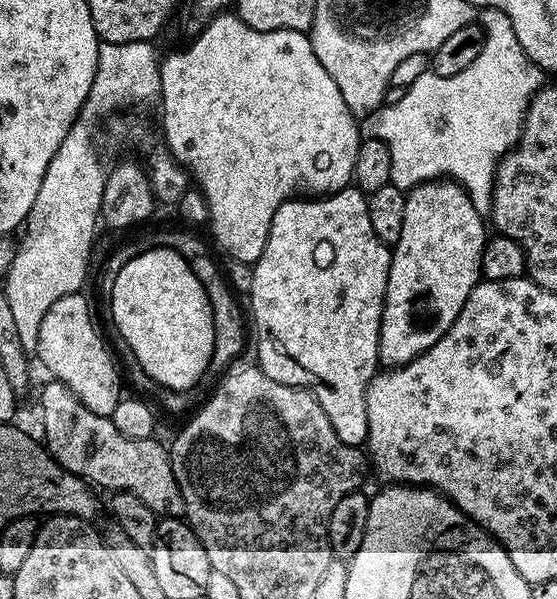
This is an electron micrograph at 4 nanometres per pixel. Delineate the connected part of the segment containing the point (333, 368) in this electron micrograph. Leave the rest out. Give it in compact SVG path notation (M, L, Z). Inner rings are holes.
M354 186L342 188L340 192L332 192L324 195L322 198L292 198L286 200L282 206L277 210L277 214L273 214L273 226L269 226L269 238L265 242L265 250L261 250L261 258L255 261L251 272L251 308L249 304L249 316L253 321L253 332L259 335L259 360L257 360L258 367L262 368L263 373L269 378L273 378L282 384L288 384L294 388L306 388L308 392L314 394L317 402L321 406L321 410L325 410L325 418L329 418L329 426L333 426L333 430L337 434L337 438L341 438L341 442L345 442L354 448L366 445L367 431L369 430L369 422L367 421L367 387L372 378L375 377L377 369L380 367L379 363L379 331L381 330L381 314L383 313L383 299L387 293L387 279L389 278L389 266L391 265L392 249L381 242L381 238L377 238L377 234L373 234L373 226L369 222L369 206L367 205L367 198L364 193L360 192Z

